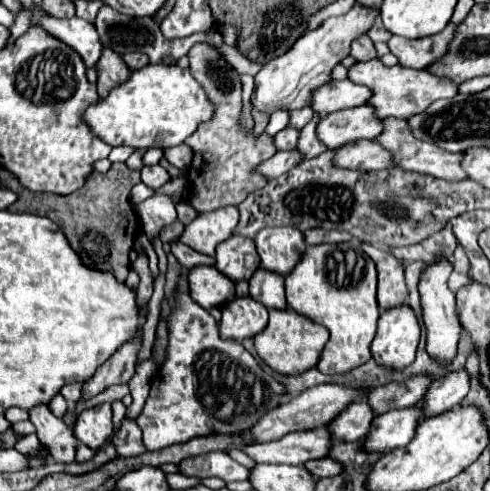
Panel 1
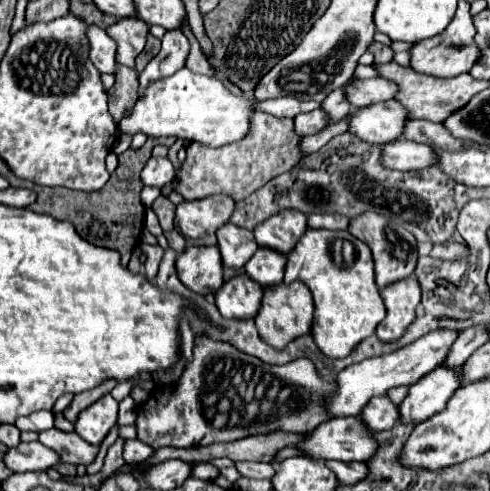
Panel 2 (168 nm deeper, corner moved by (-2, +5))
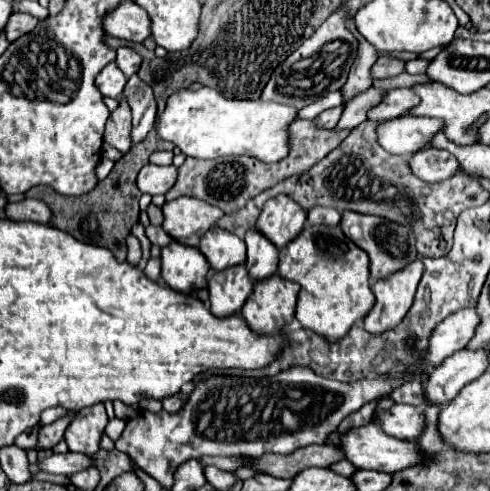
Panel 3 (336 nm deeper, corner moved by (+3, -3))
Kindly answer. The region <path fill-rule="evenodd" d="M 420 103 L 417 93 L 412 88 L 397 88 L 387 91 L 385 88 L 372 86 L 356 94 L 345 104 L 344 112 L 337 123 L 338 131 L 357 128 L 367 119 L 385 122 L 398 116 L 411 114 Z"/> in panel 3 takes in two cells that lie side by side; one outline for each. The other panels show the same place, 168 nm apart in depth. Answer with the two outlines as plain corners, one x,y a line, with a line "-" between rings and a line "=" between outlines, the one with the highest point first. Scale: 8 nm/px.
372,86
365,89
364,92
356,94
354,98
345,104
344,112
337,123
338,131
357,128
359,124
364,123
368,119
369,109
374,105
380,104
384,96
388,93
385,88
375,88
=
412,88
391,89
378,105
369,109
368,119
385,122
398,116
411,114
413,108
420,103
417,93

